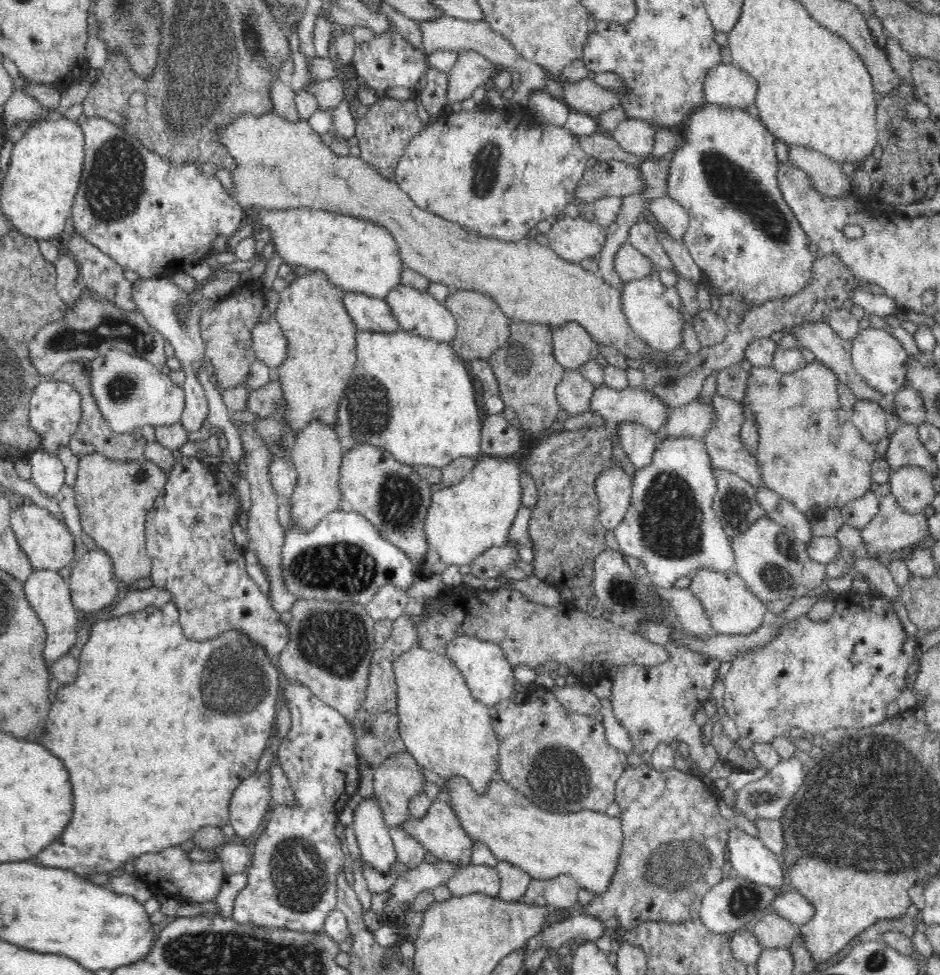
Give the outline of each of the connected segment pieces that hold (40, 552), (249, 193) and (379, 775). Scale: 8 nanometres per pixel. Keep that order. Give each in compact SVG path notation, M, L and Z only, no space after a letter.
M32 503L13 507L9 516L10 527L26 557L35 569L59 571L74 563L75 539L64 520L56 518L47 509Z
M274 112L258 115L243 113L234 122L214 128L213 132L216 133L217 144L224 145L226 151L237 162L237 167L231 172L234 181L232 190L237 202L245 211L249 208L287 210L307 207L372 221L392 233L392 237L398 243L398 253L405 267L422 274L430 282L444 284L451 290L486 293L511 320L544 323L550 327L578 322L592 335L594 342L610 346L630 358L654 358L657 366L660 366L660 362L673 360L676 368L690 357L682 343L667 353L650 349L634 333L624 315L621 288L608 285L598 274L584 269L580 264L560 258L551 247L531 240L528 236L516 242L480 236L468 232L455 222L418 208L395 180L385 179L360 157L353 157L351 154L336 155L320 139L318 132L312 129L307 120L290 122Z
M408 751L397 752L388 756L374 769L373 788L373 794L378 799L380 809L384 813L384 823L388 825L388 828L392 828L404 824L408 820L408 816L411 816L408 804L416 794L420 794L424 790L424 774L421 766Z

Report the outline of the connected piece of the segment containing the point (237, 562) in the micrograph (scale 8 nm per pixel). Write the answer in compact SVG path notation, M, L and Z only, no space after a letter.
M177 456L173 470L168 472L168 479L167 484L164 485L164 492L156 498L154 506L148 510L146 520L144 520L146 547L151 562L150 577L153 581L153 585L166 589L166 592L170 594L171 600L176 603L178 613L180 613L178 621L180 621L182 631L184 631L184 635L186 635L188 639L194 639L194 641L200 642L208 640L209 638L214 638L217 634L223 633L224 630L240 630L240 633L244 633L246 637L252 638L252 641L258 642L260 645L264 646L264 649L268 651L268 654L274 657L286 648L286 644L288 644L288 634L290 634L290 632L288 632L286 624L280 622L280 613L272 608L270 599L260 591L258 584L250 578L246 571L244 552L235 544L233 532L231 531L233 518L236 517L237 512L240 511L240 500L238 499L238 495L228 494L227 490L221 488L221 485L215 477L216 470L214 468L214 463L214 459L200 460L197 457Z

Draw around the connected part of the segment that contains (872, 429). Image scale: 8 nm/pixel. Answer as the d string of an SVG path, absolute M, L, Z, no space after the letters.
M857 399L851 413L850 422L857 426L857 430L868 442L877 444L887 435L887 412L877 402Z

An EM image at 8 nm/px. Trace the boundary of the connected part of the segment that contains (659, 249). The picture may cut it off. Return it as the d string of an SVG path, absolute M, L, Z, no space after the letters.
M644 214L637 220L636 224L632 224L632 228L628 232L627 242L646 255L660 270L677 272L674 261L668 257L655 228L647 222Z

